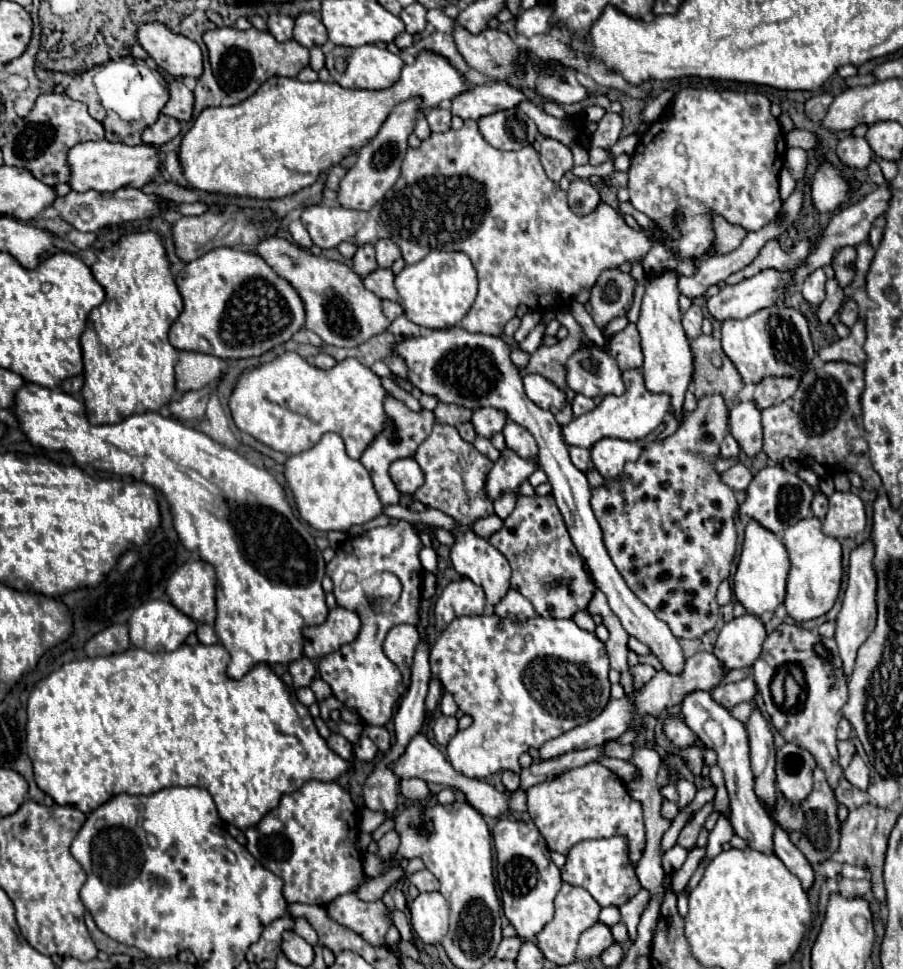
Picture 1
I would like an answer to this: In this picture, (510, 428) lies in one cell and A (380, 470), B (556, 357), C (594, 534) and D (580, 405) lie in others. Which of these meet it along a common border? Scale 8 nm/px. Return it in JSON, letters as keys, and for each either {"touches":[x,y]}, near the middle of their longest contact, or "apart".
{"A":"apart","B":"apart","C":{"touches":[529,432]},"D":"apart"}

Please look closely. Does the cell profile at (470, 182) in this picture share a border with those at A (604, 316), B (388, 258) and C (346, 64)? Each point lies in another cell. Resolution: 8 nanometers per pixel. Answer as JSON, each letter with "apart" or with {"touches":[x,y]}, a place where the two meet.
{"A":{"touches":[601,273]},"B":{"touches":[392,241]},"C":"apart"}

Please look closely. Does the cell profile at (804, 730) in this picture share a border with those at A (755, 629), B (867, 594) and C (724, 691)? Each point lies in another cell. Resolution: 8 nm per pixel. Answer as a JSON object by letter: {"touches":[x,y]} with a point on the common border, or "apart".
{"A":{"touches":[761,650]},"B":{"touches":[839,657]},"C":{"touches":[756,685]}}

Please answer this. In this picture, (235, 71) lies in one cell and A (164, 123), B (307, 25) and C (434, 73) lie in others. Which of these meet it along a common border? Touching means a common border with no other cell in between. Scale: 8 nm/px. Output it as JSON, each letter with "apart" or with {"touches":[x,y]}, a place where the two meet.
{"A":"apart","B":{"touches":[300,43]},"C":{"touches":[262,84]}}

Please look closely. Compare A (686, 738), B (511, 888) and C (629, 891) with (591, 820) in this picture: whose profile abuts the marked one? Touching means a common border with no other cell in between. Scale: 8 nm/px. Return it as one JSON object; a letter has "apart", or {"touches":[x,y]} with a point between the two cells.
{"A":"apart","B":{"touches":[540,833]},"C":{"touches":[606,838]}}

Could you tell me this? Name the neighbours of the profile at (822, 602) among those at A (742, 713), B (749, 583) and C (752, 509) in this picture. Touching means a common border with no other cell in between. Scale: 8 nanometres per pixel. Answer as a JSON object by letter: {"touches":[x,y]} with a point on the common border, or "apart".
{"A":"apart","B":{"touches":[789,566]},"C":{"touches":[795,523]}}

